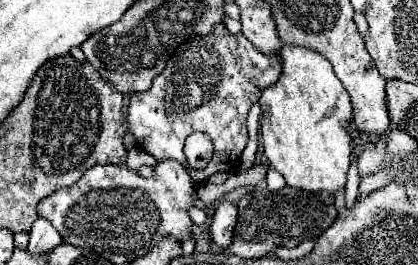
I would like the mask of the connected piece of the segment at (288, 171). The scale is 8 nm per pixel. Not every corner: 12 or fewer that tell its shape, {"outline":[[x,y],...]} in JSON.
{"outline":[[283,46],[261,94],[263,154],[287,186],[335,196],[351,100],[331,62]]}

